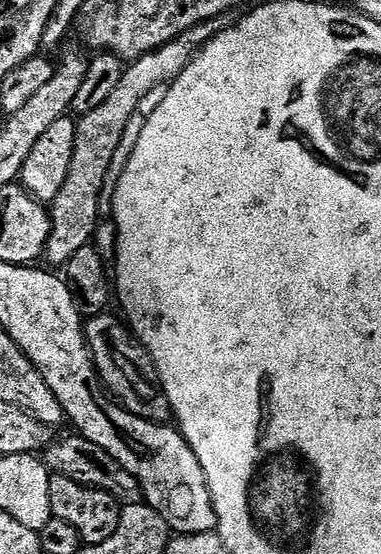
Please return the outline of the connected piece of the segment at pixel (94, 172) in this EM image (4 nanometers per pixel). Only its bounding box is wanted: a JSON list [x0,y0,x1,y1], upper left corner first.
[45,16,228,266]

